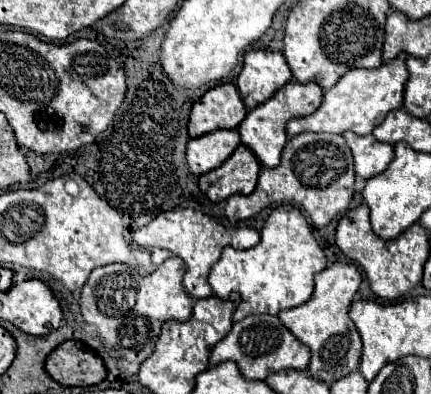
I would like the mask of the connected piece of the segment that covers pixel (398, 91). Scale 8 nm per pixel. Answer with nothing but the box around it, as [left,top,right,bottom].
[288,55,408,137]

